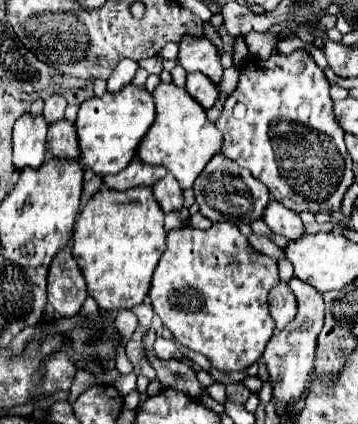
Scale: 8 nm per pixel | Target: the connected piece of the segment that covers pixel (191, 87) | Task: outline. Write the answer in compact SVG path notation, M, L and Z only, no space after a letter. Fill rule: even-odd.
M189 72L187 74L187 82L185 82L185 90L203 106L203 108L211 108L217 100L217 86L207 78L201 76L201 72Z

